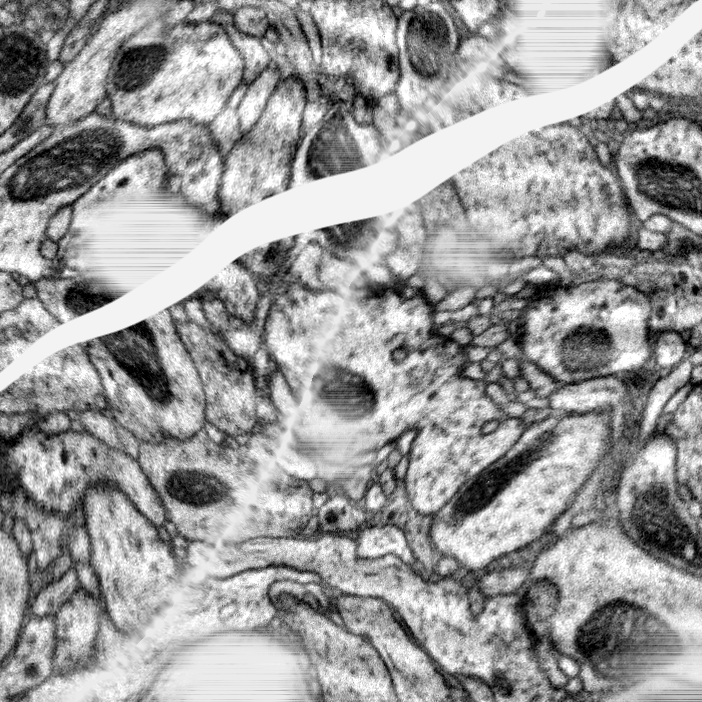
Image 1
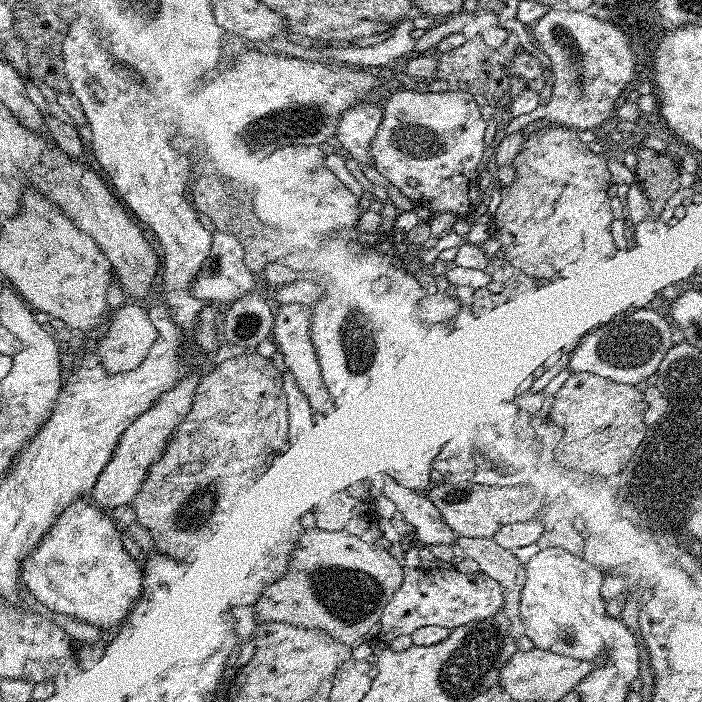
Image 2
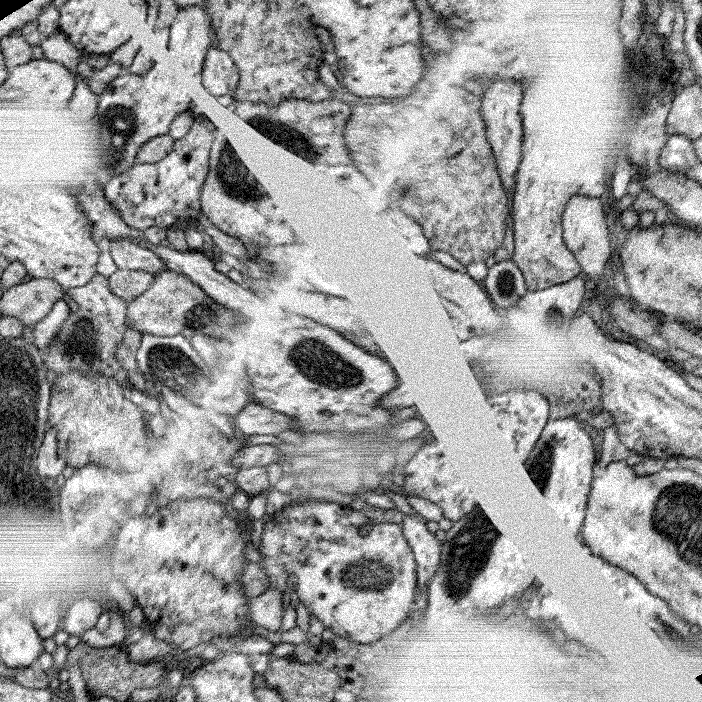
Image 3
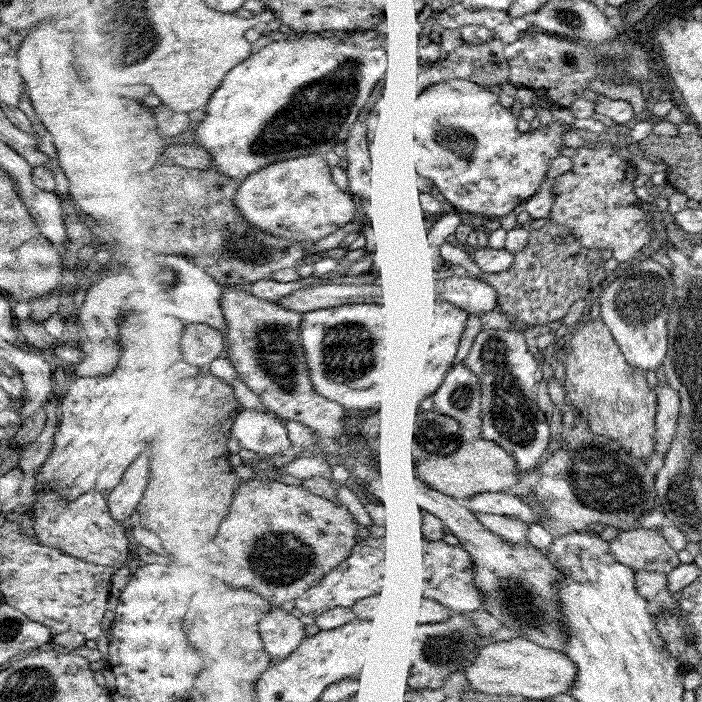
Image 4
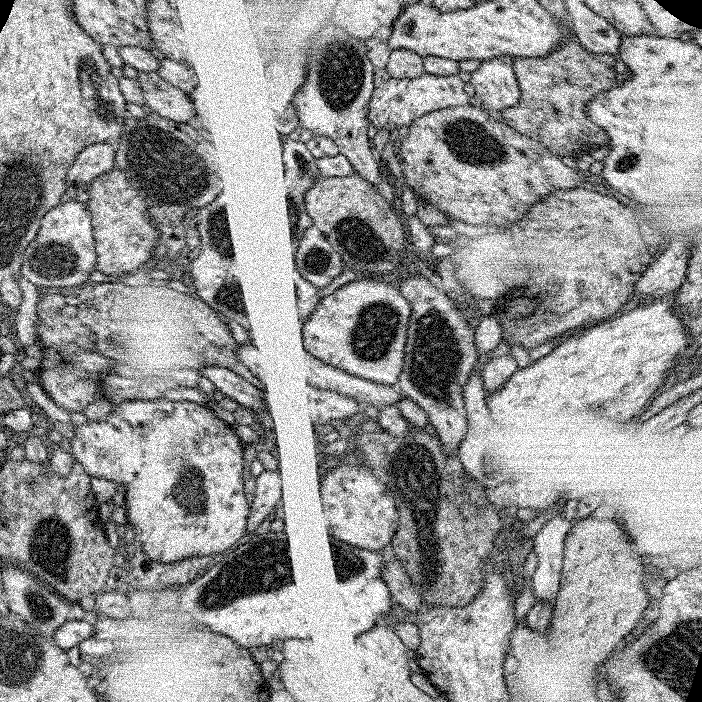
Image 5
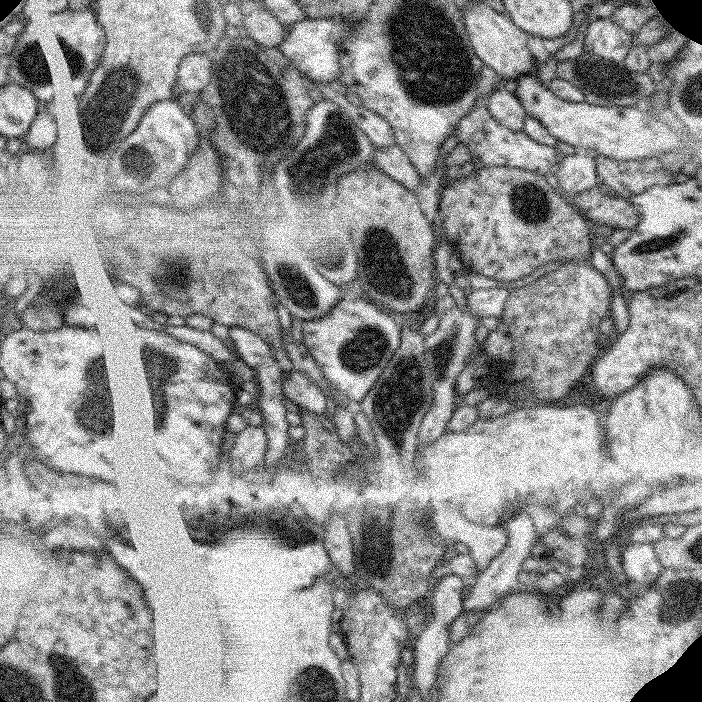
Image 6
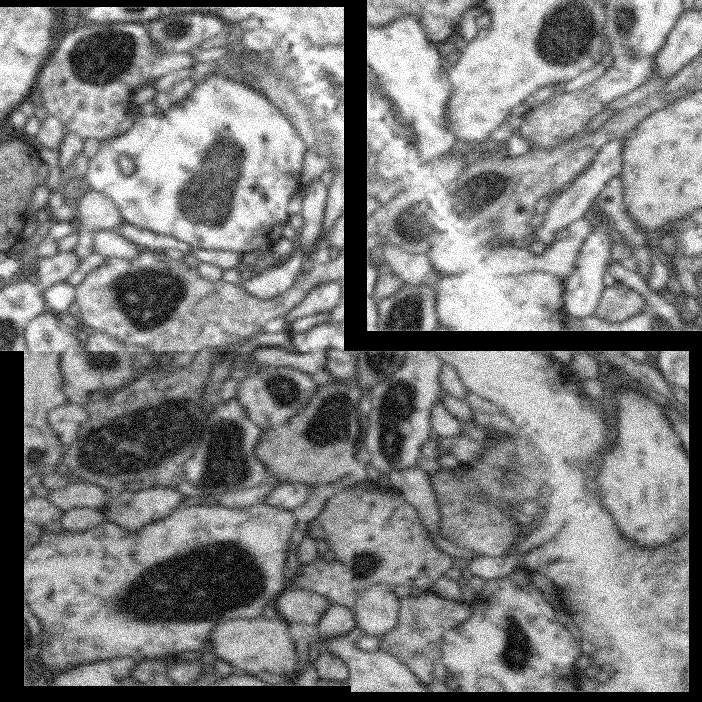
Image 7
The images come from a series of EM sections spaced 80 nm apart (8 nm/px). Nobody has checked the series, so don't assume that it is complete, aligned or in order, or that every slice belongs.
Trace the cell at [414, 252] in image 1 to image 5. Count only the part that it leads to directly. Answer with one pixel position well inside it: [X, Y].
[313, 371]

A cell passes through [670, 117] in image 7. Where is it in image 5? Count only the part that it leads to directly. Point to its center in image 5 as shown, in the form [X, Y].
[598, 601]

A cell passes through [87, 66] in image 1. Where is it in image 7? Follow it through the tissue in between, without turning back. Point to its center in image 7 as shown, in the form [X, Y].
[259, 645]

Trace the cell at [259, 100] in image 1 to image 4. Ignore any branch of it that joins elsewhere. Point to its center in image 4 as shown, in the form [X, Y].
[494, 503]

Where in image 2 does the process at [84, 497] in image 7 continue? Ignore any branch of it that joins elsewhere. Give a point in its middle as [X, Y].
[607, 549]

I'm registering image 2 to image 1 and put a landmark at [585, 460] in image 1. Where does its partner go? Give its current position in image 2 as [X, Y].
[274, 85]

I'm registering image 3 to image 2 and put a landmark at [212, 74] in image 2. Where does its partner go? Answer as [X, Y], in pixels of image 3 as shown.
[587, 495]

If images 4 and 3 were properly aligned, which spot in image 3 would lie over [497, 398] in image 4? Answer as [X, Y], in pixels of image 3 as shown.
[189, 371]

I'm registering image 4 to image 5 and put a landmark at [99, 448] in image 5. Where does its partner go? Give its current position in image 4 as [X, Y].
[560, 139]

